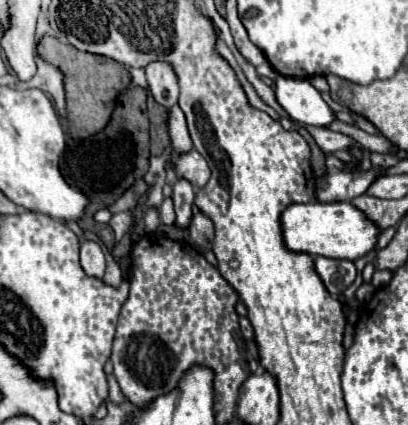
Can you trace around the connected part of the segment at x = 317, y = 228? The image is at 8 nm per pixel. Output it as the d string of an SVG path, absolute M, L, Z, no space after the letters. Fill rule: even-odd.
M334 201L334 203L294 203L284 209L280 217L284 245L292 253L306 253L306 255L322 255L330 259L348 259L354 261L364 257L368 251L376 247L380 231L366 221L366 217L352 207L348 201Z

